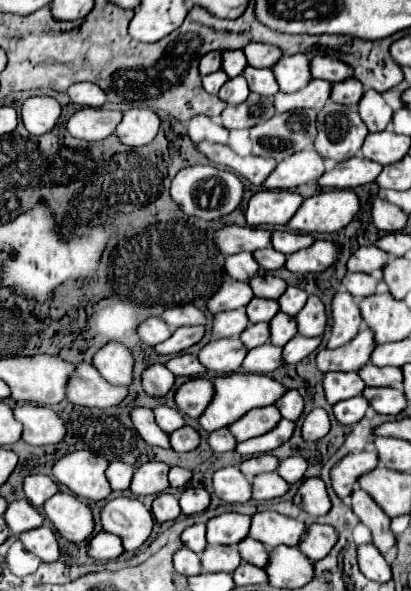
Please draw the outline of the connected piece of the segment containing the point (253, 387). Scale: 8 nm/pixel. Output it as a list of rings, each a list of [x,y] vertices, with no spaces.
[[[235,372],[235,374],[219,376],[219,378],[213,378],[213,384],[215,384],[215,398],[211,400],[209,408],[199,418],[199,424],[207,432],[231,426],[231,422],[237,422],[239,418],[243,418],[243,414],[247,414],[253,408],[273,406],[287,392],[287,388],[281,382],[273,380],[271,376],[267,376],[267,374],[251,374],[251,372]]]

